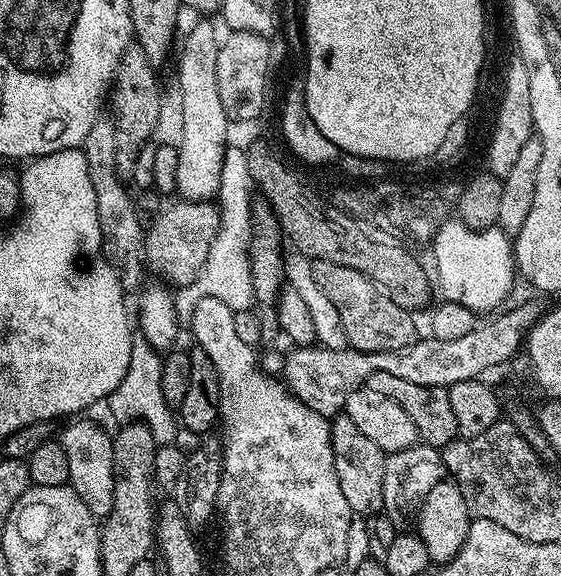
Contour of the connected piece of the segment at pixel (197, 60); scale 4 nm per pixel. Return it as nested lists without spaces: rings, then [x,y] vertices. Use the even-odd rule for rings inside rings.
[[[196,20],[180,46],[176,82],[180,85],[180,142],[178,141],[179,197],[190,202],[212,200],[219,192],[225,147],[229,145],[230,119],[218,96],[218,52],[222,41],[212,20]]]

